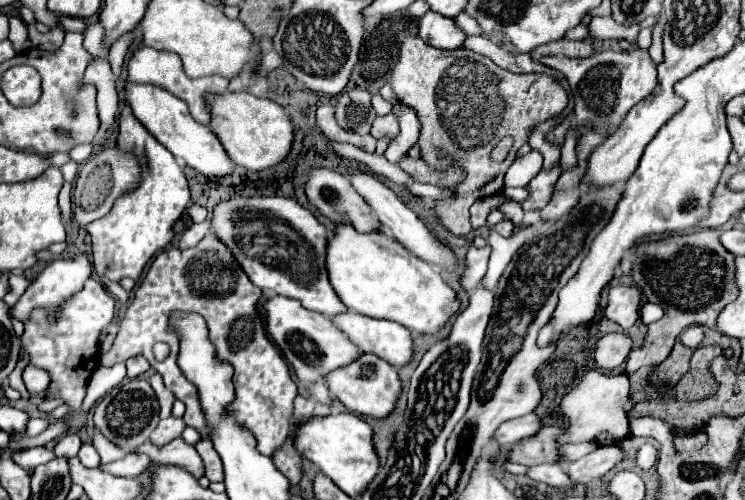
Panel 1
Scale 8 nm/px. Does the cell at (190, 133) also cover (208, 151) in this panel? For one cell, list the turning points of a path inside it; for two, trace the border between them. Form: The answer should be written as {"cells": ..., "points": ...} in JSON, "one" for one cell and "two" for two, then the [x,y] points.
{"cells":"one","points":[[196,145]]}

